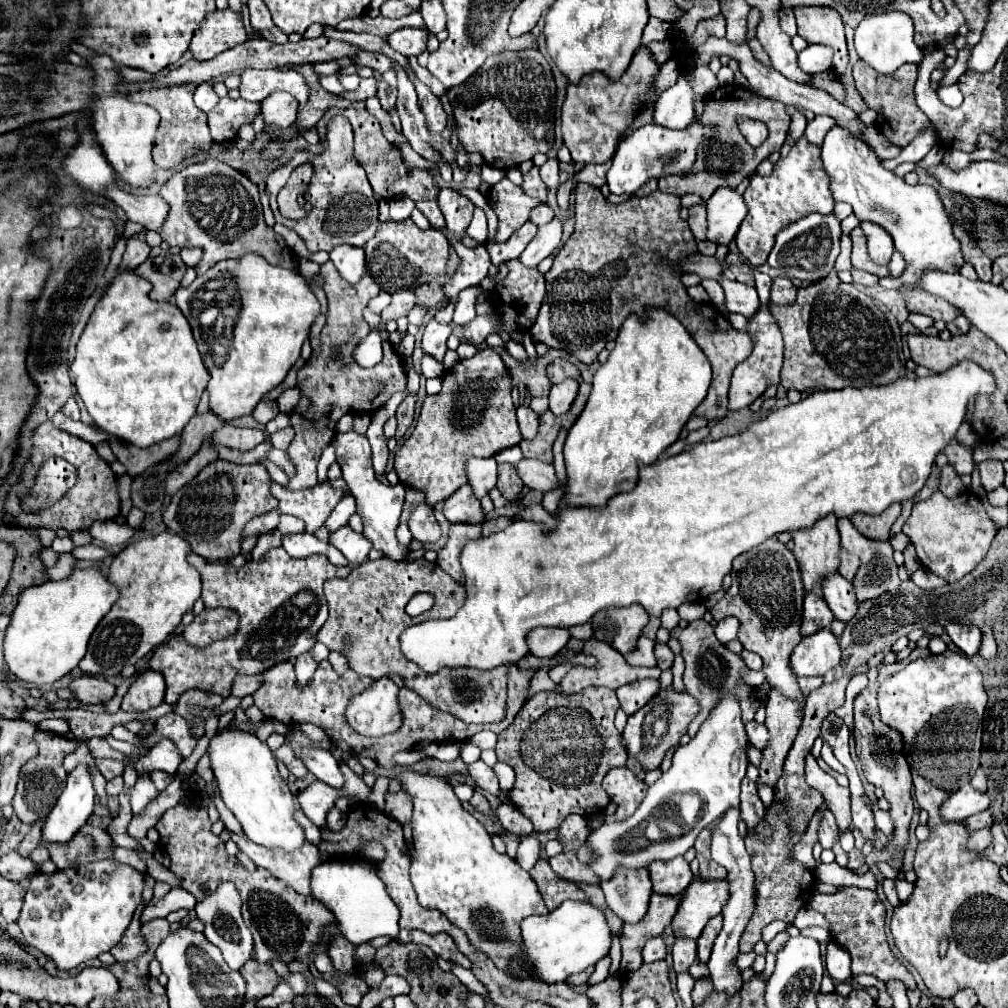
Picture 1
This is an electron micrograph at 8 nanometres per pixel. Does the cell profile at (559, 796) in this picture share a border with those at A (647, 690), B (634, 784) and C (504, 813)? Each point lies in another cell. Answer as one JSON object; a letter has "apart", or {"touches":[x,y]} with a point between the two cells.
{"A":{"touches":[617,698]},"B":{"touches":[603,780]},"C":{"touches":[526,817]}}

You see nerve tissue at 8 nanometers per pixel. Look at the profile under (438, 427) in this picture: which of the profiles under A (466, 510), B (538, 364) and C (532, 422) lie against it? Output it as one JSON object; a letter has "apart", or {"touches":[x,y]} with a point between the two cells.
{"A":{"touches":[456,490]},"B":{"touches":[505,366]},"C":{"touches":[518,424]}}

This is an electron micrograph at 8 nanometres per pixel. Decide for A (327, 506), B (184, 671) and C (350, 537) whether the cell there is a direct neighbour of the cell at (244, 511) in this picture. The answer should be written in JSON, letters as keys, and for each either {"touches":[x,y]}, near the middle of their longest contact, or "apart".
{"A":{"touches":[274,495]},"B":{"touches":[204,557]},"C":"apart"}

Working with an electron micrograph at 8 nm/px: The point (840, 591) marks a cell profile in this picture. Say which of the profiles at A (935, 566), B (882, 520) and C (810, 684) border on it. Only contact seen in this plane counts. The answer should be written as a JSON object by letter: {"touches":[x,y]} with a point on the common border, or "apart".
{"A":"apart","B":"apart","C":"apart"}

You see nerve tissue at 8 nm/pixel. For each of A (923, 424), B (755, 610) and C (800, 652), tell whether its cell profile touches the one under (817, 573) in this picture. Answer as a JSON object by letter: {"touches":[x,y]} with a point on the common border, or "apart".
{"A":{"touches":[817,520]},"B":{"touches":[800,570]},"C":"apart"}

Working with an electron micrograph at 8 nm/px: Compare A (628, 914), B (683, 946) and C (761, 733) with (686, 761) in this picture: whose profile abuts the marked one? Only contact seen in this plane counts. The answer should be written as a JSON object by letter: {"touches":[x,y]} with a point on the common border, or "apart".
{"A":{"touches":[623,867]},"B":"apart","C":{"touches":[746,734]}}

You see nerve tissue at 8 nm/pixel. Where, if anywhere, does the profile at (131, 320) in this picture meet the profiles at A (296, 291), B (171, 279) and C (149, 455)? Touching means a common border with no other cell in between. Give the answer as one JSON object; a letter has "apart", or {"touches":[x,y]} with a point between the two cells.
{"A":{"touches":[194,340]},"B":{"touches":[149,288]},"C":{"touches":[141,446]}}

